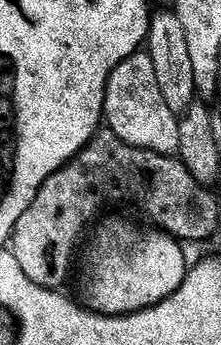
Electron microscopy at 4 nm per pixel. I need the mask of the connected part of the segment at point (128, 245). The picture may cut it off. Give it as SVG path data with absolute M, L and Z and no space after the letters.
M111 218L96 228L95 239L84 254L82 251L83 294L87 297L86 305L95 313L136 314L165 301L181 288L189 261L183 255L180 239L158 228L143 226L134 226L123 218Z

